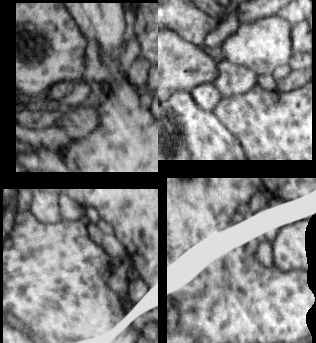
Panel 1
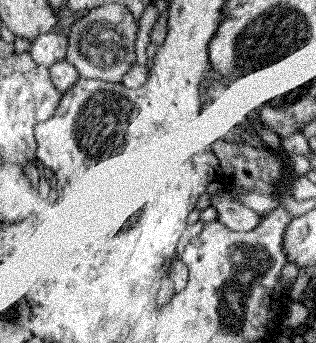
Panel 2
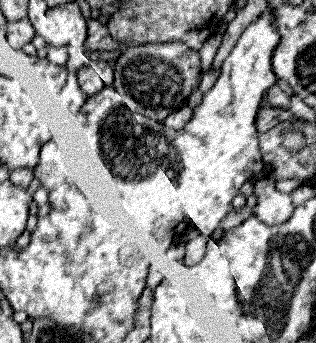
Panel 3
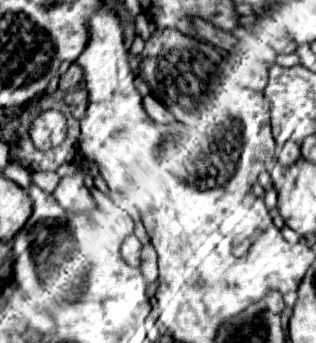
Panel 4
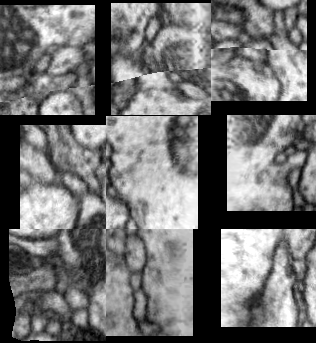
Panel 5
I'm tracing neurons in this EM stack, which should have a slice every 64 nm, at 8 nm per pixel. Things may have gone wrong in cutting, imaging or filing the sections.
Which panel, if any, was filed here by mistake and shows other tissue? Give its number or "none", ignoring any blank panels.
none

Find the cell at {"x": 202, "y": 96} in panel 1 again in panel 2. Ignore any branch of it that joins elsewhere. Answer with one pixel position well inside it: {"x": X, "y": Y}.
{"x": 62, "y": 76}

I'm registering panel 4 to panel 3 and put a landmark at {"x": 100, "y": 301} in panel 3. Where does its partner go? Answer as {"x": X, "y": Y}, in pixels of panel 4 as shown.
{"x": 202, "y": 291}

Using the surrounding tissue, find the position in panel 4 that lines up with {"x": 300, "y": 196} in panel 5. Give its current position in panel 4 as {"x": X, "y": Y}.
{"x": 283, "y": 226}

